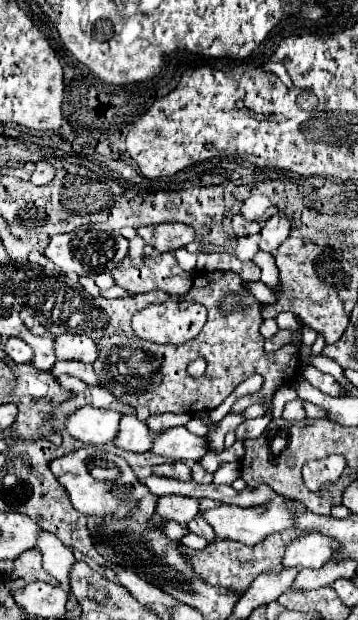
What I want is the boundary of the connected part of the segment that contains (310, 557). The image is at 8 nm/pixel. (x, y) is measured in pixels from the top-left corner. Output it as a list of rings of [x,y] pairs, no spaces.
[[[308,534],[300,536],[286,546],[284,566],[302,566],[302,568],[322,568],[330,562],[340,548],[340,542],[324,536],[324,534]]]

